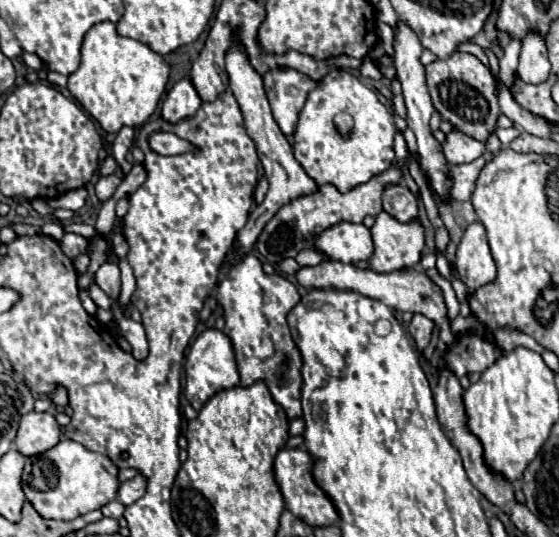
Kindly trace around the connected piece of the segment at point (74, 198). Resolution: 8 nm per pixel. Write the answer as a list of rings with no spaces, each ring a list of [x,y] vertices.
[[[79,187],[77,191],[69,191],[69,193],[53,199],[53,201],[49,201],[49,205],[51,207],[65,207],[65,209],[79,211],[85,205],[85,199],[87,199],[87,189]]]

